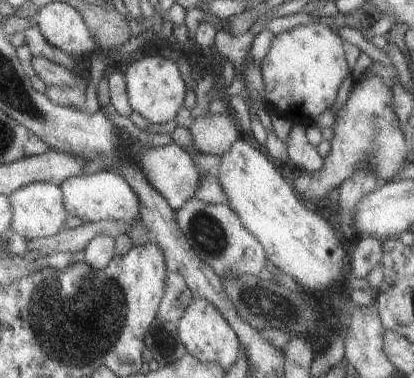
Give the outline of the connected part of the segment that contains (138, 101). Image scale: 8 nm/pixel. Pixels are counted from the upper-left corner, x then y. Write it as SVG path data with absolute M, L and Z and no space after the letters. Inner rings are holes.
M159 55L141 56L126 67L125 76L126 95L131 111L136 111L149 123L166 123L174 119L178 109L182 107L186 87L173 60Z

